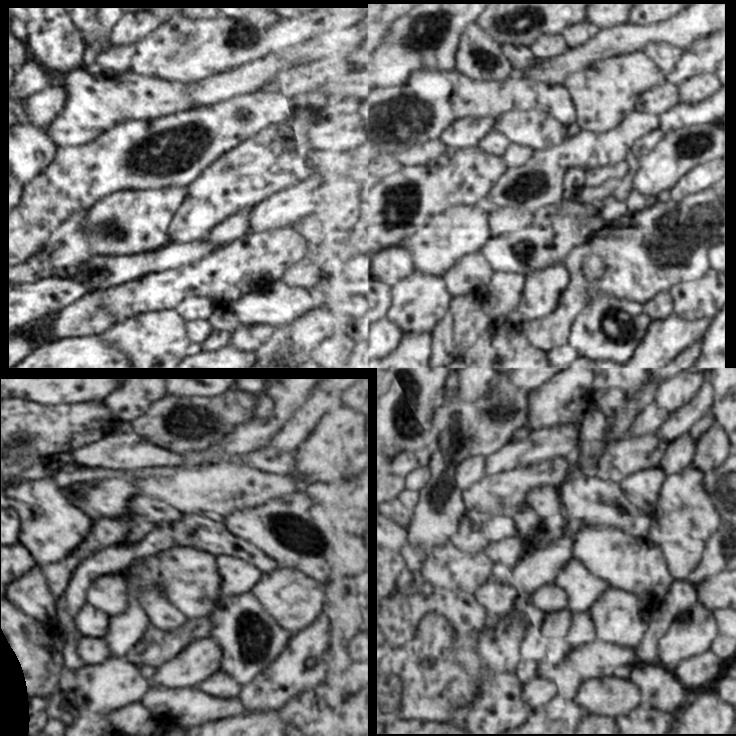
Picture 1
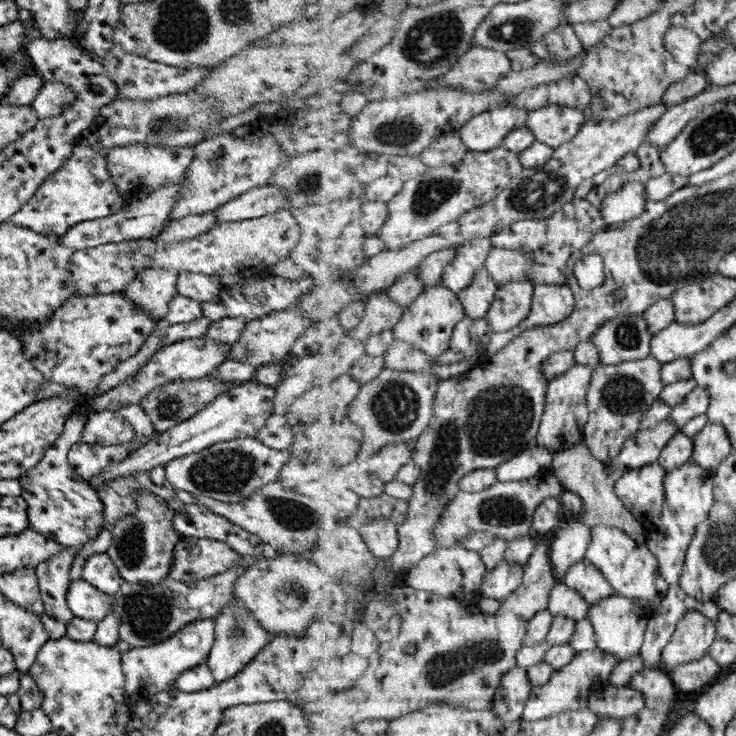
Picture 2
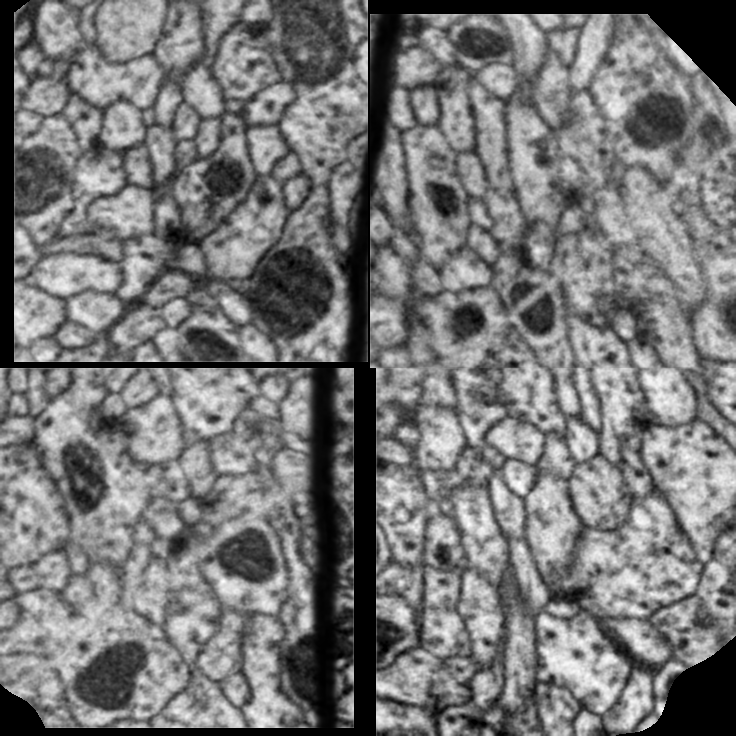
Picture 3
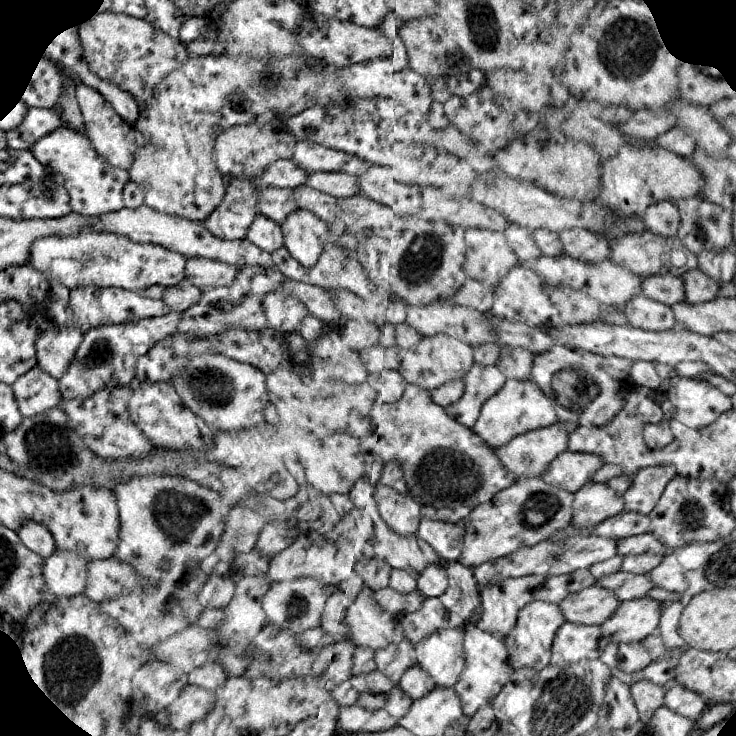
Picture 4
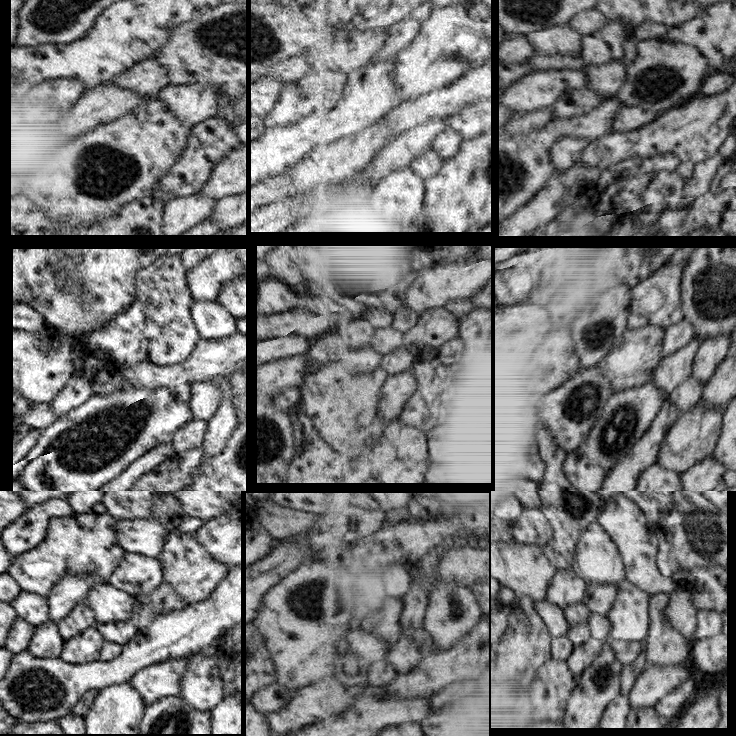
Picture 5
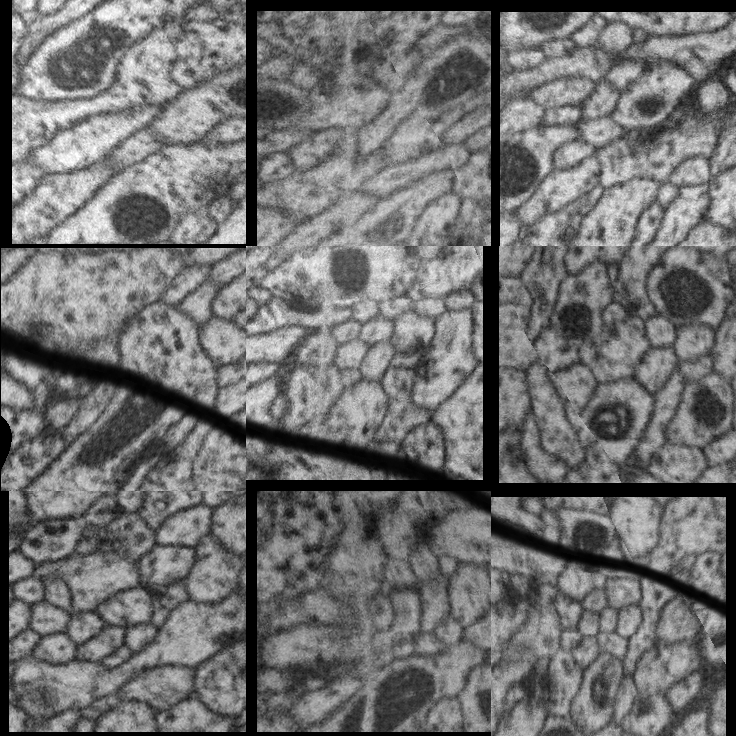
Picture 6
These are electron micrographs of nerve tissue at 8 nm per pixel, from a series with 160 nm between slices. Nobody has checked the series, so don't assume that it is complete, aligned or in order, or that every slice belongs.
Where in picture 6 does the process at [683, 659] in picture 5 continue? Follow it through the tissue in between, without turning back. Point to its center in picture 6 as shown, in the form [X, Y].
[677, 623]

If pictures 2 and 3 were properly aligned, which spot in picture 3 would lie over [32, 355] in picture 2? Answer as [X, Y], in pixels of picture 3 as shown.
[582, 624]

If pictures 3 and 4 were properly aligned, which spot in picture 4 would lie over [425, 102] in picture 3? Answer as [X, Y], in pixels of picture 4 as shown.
[645, 284]

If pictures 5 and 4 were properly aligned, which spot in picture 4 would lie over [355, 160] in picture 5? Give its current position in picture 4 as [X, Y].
[486, 198]

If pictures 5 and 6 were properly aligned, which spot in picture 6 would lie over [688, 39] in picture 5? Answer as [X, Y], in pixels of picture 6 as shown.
[686, 52]

